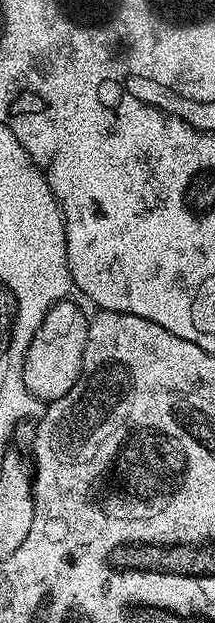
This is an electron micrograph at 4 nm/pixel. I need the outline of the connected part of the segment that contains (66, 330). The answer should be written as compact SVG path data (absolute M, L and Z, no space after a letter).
M72 298L62 299L50 307L26 351L23 376L31 395L44 403L59 400L78 381L83 370L88 322L82 306Z

